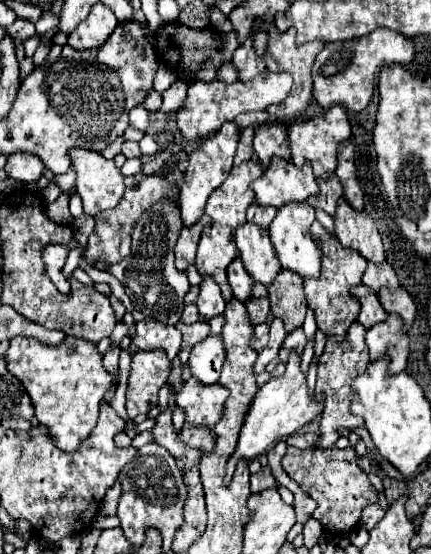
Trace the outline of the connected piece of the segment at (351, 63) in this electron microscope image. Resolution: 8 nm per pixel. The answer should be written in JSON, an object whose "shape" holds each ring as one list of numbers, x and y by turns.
{"shape":[[377,28,365,38,327,42,313,66,313,98,321,108,341,104,353,112,361,112,373,96,379,70,387,64,409,66,413,58,415,58,413,42,407,36,387,28]]}

